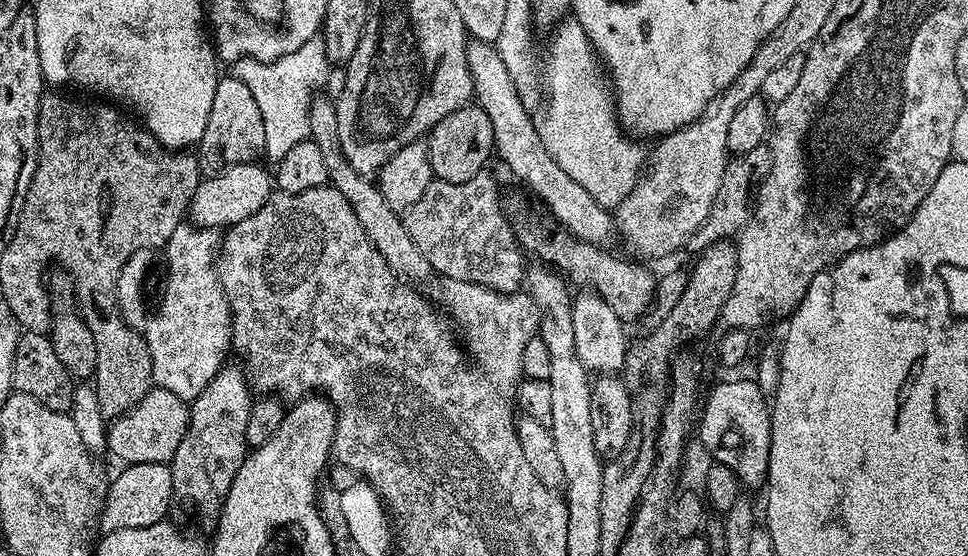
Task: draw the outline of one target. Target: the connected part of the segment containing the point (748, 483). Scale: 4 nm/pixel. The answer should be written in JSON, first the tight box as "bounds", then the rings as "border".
{"bounds":[699,379,772,489],"border":[[[755,379],[724,380],[708,392],[708,401],[699,409],[700,444],[712,452],[715,463],[734,470],[745,489],[765,487],[770,466],[772,413],[769,401]]]}

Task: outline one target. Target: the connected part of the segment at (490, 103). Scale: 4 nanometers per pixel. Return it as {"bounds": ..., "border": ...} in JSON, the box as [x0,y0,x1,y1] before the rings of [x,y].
{"bounds":[466,42,614,245],"border":[[[472,42],[466,50],[466,58],[472,75],[472,89],[475,103],[486,110],[490,126],[494,126],[495,151],[508,163],[508,168],[522,180],[548,207],[548,212],[557,220],[563,231],[585,240],[587,244],[603,245],[604,239],[614,232],[614,216],[597,200],[586,194],[586,186],[578,186],[558,162],[550,158],[546,146],[542,146],[532,115],[522,106],[522,98],[506,70],[506,62],[491,43]]]}

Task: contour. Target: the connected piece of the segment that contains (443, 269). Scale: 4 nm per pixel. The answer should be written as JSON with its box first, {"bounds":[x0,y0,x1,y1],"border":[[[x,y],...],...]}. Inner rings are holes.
{"bounds":[403,172,526,292],"border":[[[479,172],[470,182],[433,179],[403,221],[414,246],[426,254],[433,273],[495,292],[518,292],[526,280],[526,256],[508,223],[500,188],[490,173]]]}

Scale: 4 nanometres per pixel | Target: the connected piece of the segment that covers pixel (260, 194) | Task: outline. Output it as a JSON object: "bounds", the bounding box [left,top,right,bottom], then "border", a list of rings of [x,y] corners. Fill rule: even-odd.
{"bounds":[187,163,274,230],"border":[[[238,163],[223,172],[201,179],[187,208],[191,223],[198,228],[218,230],[242,222],[259,210],[274,190],[273,175],[261,163]],[[192,216],[192,217],[191,217]]]}

